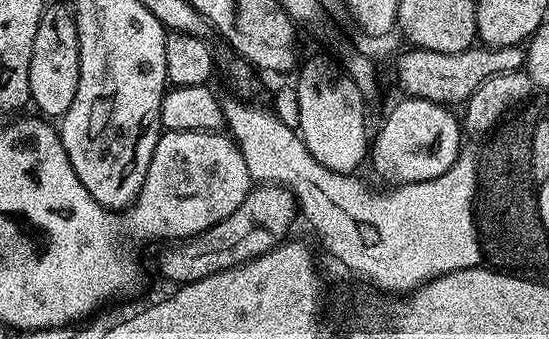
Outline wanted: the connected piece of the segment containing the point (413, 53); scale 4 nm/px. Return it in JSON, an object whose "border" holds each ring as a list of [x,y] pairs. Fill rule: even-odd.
{"border":[[[520,46],[472,47],[460,53],[442,53],[409,47],[395,61],[395,77],[407,97],[416,97],[448,107],[462,106],[493,75],[517,73],[524,68],[525,53]]]}

